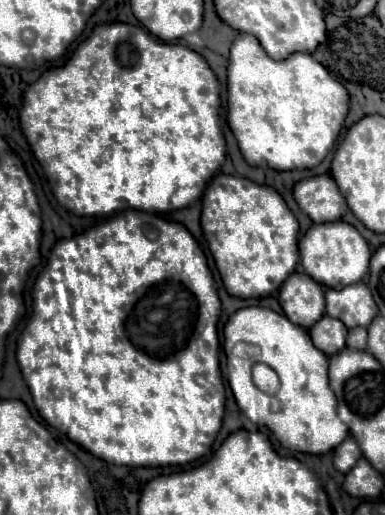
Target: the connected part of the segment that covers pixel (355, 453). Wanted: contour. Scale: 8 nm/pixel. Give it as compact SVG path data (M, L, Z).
M345 438L343 444L339 444L339 448L335 448L335 456L333 456L333 466L335 470L347 474L355 464L357 460L361 458L361 452L359 452L359 446L355 444L355 440Z

